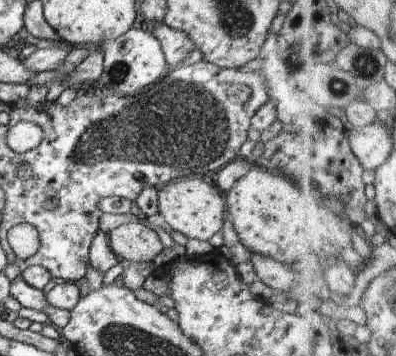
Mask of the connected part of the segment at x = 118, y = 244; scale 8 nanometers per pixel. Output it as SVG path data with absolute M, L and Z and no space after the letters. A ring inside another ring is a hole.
M124 223L108 235L111 251L127 263L154 261L164 248L157 233L142 223Z

